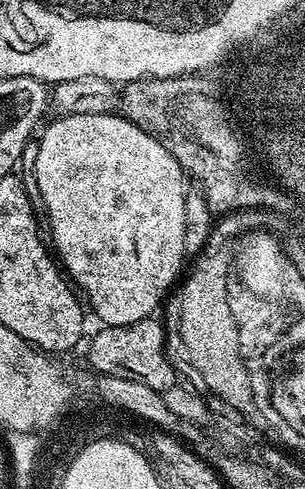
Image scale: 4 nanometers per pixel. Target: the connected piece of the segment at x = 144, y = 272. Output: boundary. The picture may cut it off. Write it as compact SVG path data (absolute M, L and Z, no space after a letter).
M75 114L75 115L60 115L57 119L48 126L47 129L44 127L42 129L41 135L37 140L37 162L35 163L35 169L37 170L37 186L41 186L41 198L45 202L45 218L48 222L51 223L51 230L49 233L50 239L55 239L55 248L54 251L57 253L57 260L60 265L65 269L66 275L70 277L73 281L74 287L78 289L80 293L85 297L87 295L86 303L89 305L91 303L91 308L95 311L95 316L102 322L104 325L112 324L113 326L125 326L129 322L137 322L138 320L143 320L146 316L152 315L156 310L155 307L163 300L163 295L171 288L171 283L175 279L178 281L179 276L179 267L183 264L183 259L185 259L185 253L183 247L185 246L185 228L186 228L186 212L189 207L189 201L187 201L187 188L183 185L183 179L185 179L185 173L181 165L179 165L179 160L176 158L174 152L171 151L170 147L158 135L151 135L146 132L145 129L141 129L138 125L134 124L133 121L129 120L126 115L123 114Z

